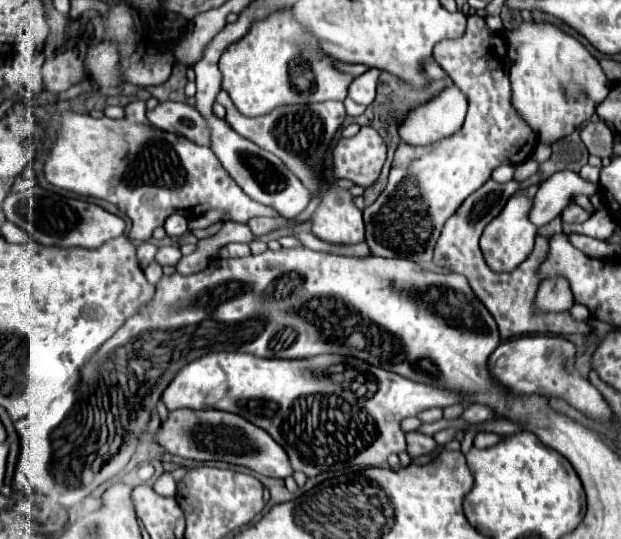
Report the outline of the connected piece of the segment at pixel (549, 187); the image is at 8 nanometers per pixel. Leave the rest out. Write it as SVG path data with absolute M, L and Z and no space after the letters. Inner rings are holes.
M559 171L539 185L539 191L533 197L529 219L535 227L543 227L553 217L561 215L563 207L567 207L575 195L579 193L593 195L595 191L597 191L597 185L583 181L577 173Z

